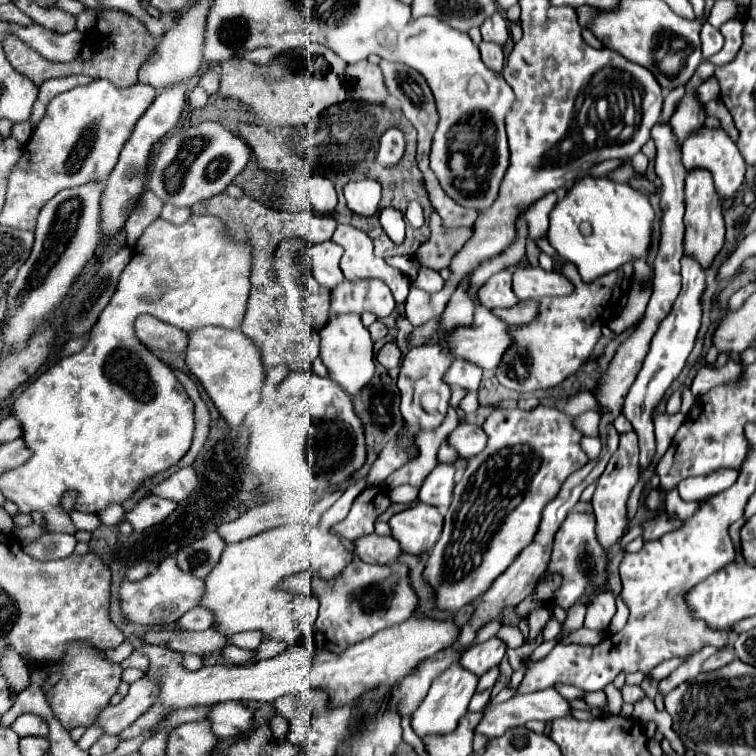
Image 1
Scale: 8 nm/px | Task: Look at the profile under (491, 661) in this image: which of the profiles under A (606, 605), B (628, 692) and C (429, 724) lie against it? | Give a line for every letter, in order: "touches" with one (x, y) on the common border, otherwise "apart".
A: apart
B: apart
C: touches (468, 670)

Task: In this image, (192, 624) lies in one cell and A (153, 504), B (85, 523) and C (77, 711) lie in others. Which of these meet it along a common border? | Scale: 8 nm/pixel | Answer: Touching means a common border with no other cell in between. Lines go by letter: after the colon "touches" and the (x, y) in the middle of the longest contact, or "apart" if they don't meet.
A: apart
B: apart
C: apart

